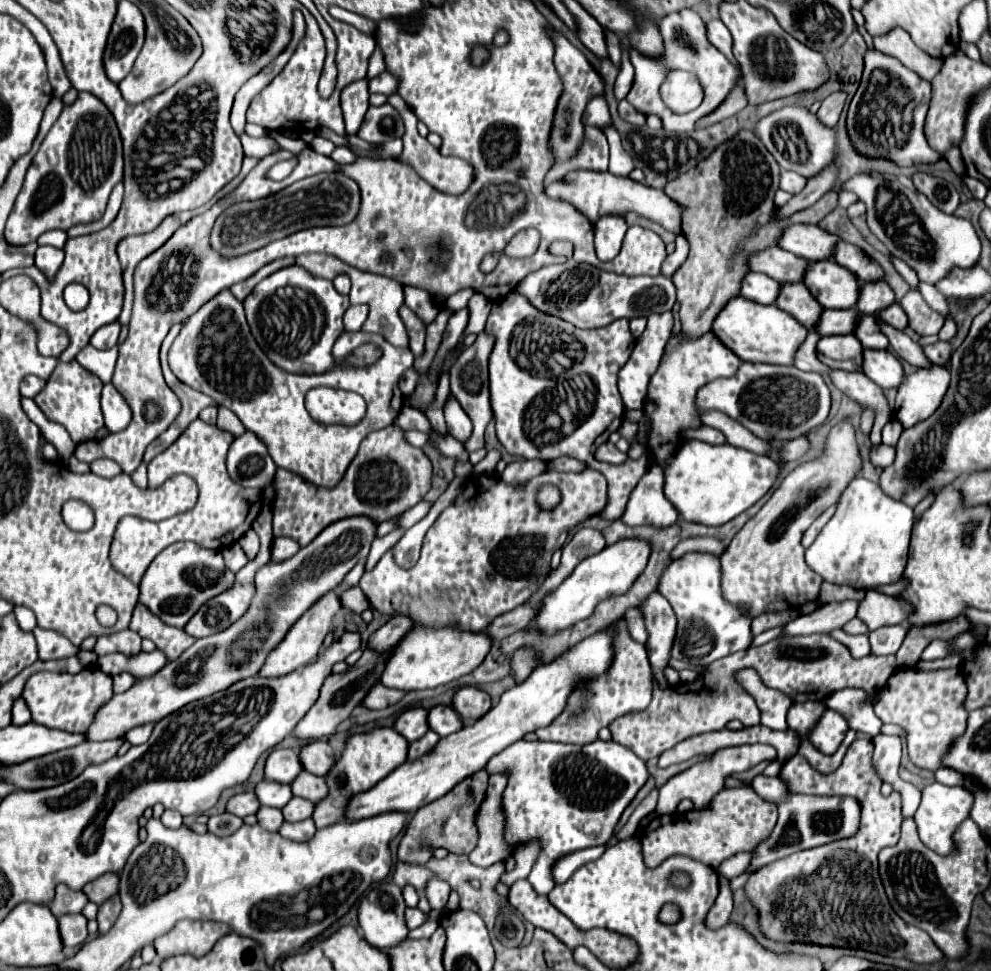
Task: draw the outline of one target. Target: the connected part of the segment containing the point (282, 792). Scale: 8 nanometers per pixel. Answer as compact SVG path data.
M269 780L259 782L255 786L255 794L263 806L273 806L273 808L281 808L285 806L285 802L293 798L289 784L279 784L279 782L269 782Z

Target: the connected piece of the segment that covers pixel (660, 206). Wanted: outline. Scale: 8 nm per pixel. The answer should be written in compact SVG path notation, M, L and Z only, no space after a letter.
M591 170L571 172L569 176L565 176L565 180L553 182L549 186L549 198L571 204L579 214L589 218L591 224L597 224L599 218L609 216L609 214L627 216L629 212L635 212L643 218L649 218L649 220L657 222L659 226L663 226L665 230L669 230L673 234L683 234L685 206L681 206L679 202L669 198L663 190L645 186L645 184L635 182L631 178L617 178L609 172L591 172Z

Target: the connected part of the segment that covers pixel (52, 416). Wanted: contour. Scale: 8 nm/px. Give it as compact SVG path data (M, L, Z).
M77 360L59 362L47 380L47 386L33 400L47 416L47 420L61 424L69 432L71 440L75 444L81 444L81 442L93 440L93 434L97 432L97 428L103 426L103 412L99 404L101 388L103 388L103 382L93 372L83 368Z

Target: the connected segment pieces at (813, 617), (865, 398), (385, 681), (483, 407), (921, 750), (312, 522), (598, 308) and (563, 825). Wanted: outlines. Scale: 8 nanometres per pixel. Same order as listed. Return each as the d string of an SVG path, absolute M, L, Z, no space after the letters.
M857 600L829 602L819 606L811 614L801 614L799 618L783 626L781 636L811 636L811 634L831 634L835 628L841 628L847 620L855 618Z
M831 370L829 378L837 390L857 402L863 410L875 412L875 426L871 430L871 442L881 444L881 428L891 420L891 408L883 390L871 382L863 372Z
M421 622L399 642L389 660L389 668L385 668L381 676L381 684L397 690L425 690L437 688L447 682L453 682L469 672L473 672L483 658L487 656L493 640L485 638L485 634L461 632L457 628L429 628Z
M481 332L475 344L465 348L451 368L451 394L457 398L457 402L461 404L461 408L473 422L473 434L469 442L465 444L465 448L469 448L471 452L477 448L483 448L483 432L487 424L493 420L491 398L489 398L489 378L487 378L487 358L489 358L491 348L493 348L493 336Z
M899 668L887 680L883 688L877 690L875 698L875 714L887 724L899 724L907 730L909 757L912 762L935 772L949 752L951 742L965 734L967 728L967 712L961 710L961 702L965 700L967 686L959 670L931 670L923 672L917 668Z
M391 424L369 434L365 442L361 442L357 458L353 458L349 470L337 486L313 486L299 474L283 468L277 470L275 484L277 498L272 510L273 534L277 538L293 538L299 546L307 546L325 526L335 520L369 514L375 522L383 522L421 502L431 486L431 462L421 448L415 448L405 440L405 432L399 426Z
M573 260L531 272L521 280L521 294L525 294L537 310L553 316L557 310L559 318L577 328L601 328L617 318L669 312L675 306L675 286L667 276L619 276Z
M521 740L493 756L485 770L507 776L503 794L507 842L519 846L525 840L539 840L543 846L527 878L537 894L549 894L555 888L553 866L559 858L601 846L613 836L619 816L649 778L641 758L617 742L603 740L589 746Z

